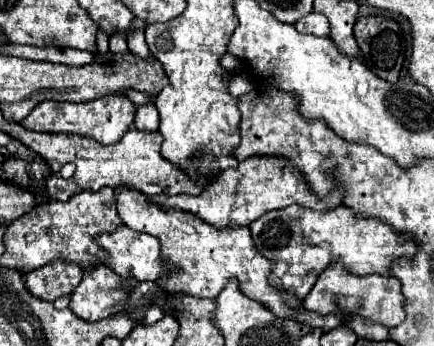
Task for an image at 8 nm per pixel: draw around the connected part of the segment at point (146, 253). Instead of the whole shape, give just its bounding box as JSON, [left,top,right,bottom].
[97,226,165,282]

